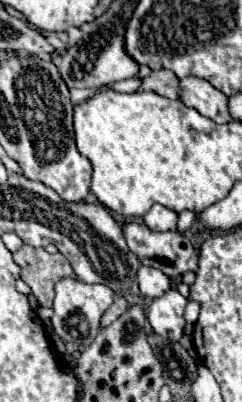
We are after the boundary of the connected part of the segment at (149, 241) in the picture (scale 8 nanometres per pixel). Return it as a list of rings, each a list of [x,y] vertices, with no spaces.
[[[125,223],[123,233],[129,249],[143,265],[161,269],[167,277],[181,277],[187,271],[197,271],[199,257],[191,241],[179,231],[155,233],[139,223]]]

